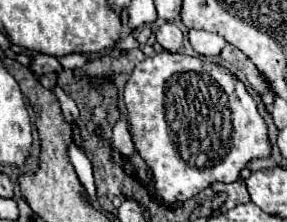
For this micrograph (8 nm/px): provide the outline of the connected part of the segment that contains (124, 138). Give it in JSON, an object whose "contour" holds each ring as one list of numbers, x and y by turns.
{"contour":[[117,121,117,125,113,127,113,145,119,149,121,155,131,157,135,151,135,145,131,141,131,133,127,129,127,121]]}

